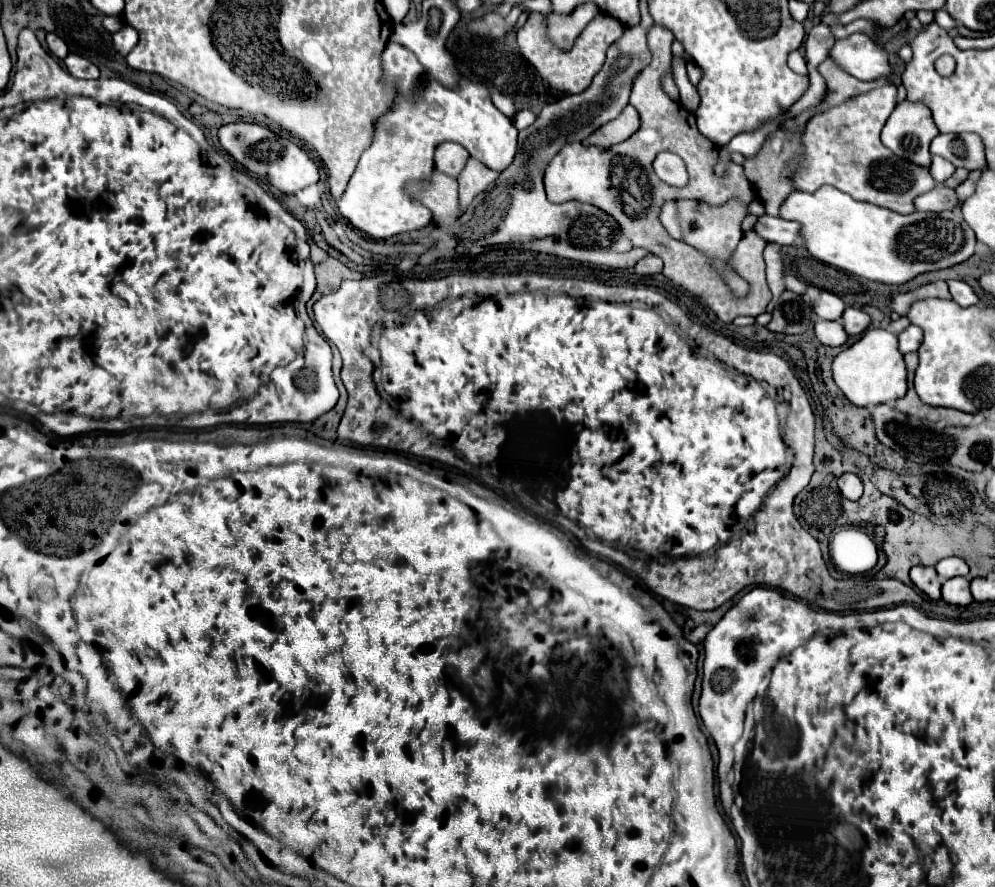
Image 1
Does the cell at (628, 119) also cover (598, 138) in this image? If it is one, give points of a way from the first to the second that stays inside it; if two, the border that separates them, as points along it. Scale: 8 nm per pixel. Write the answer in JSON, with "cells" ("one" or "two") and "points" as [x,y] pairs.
{"cells":"one","points":[[603,140]]}

